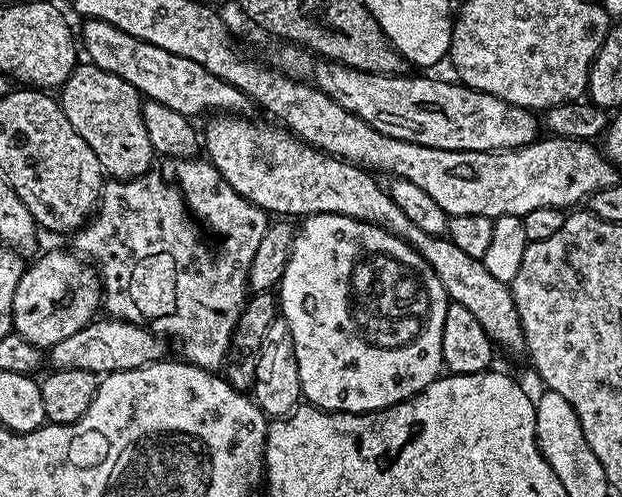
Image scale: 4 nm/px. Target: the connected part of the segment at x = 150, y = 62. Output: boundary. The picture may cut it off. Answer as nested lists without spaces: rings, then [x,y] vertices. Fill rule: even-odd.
[[[86,19],[79,27],[79,43],[87,54],[88,62],[94,63],[99,69],[107,73],[115,73],[115,77],[123,77],[123,81],[130,83],[134,89],[146,100],[167,105],[167,109],[175,109],[175,113],[183,113],[190,117],[201,115],[204,111],[209,113],[245,113],[251,107],[251,100],[227,81],[215,77],[203,65],[191,61],[187,57],[172,55],[167,49],[159,49],[159,45],[151,45],[139,37],[131,37],[131,33],[123,33],[123,29],[115,29],[115,25],[107,25],[107,21]]]

